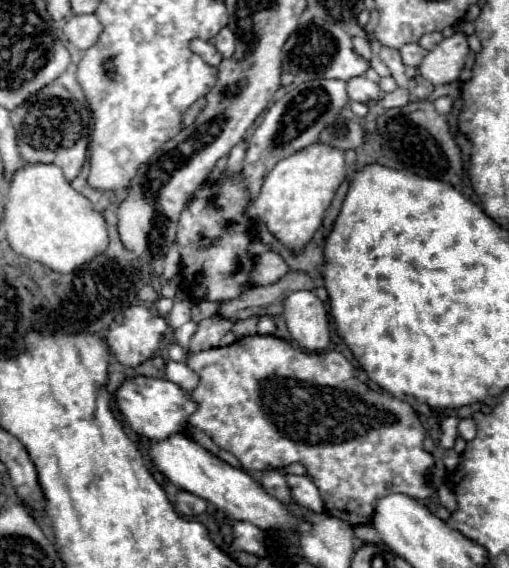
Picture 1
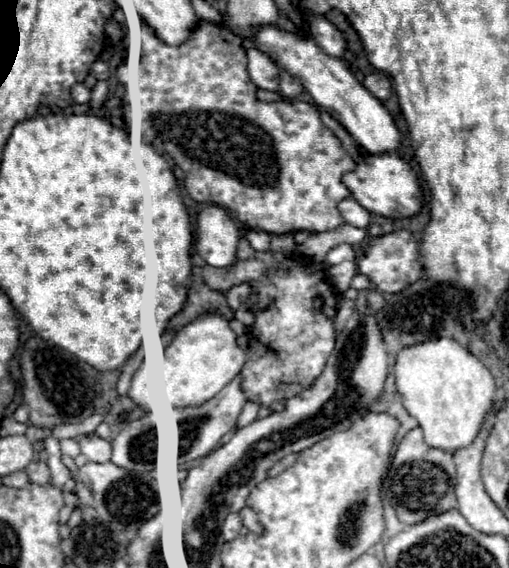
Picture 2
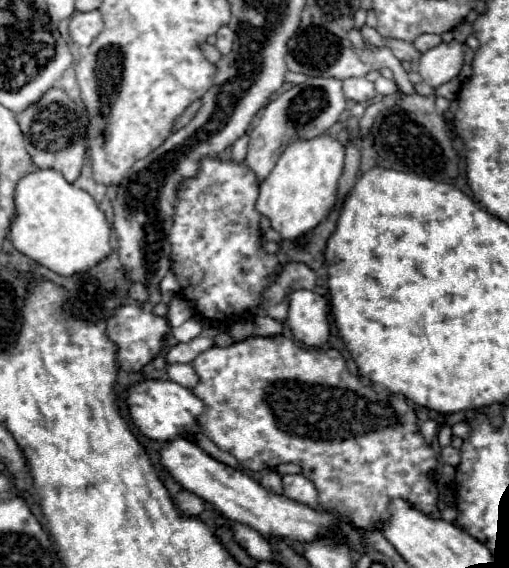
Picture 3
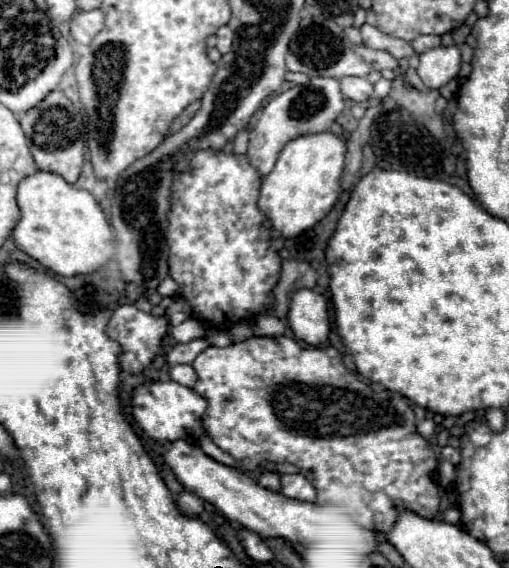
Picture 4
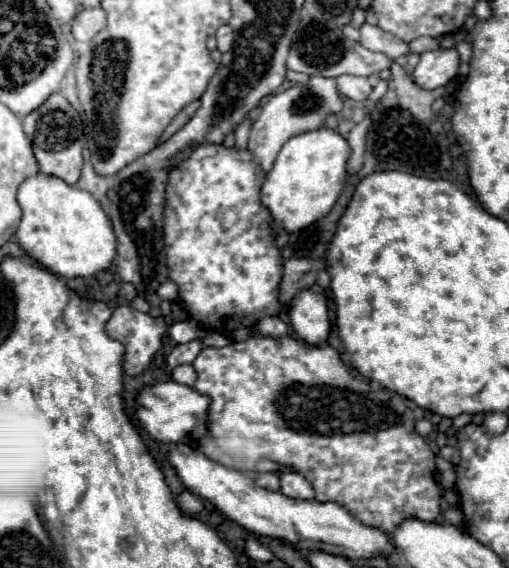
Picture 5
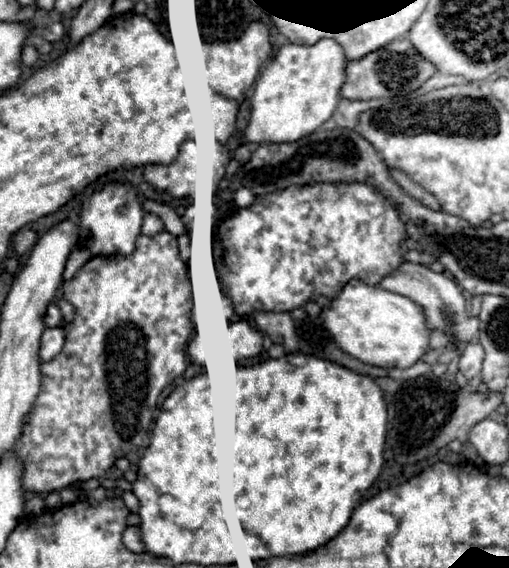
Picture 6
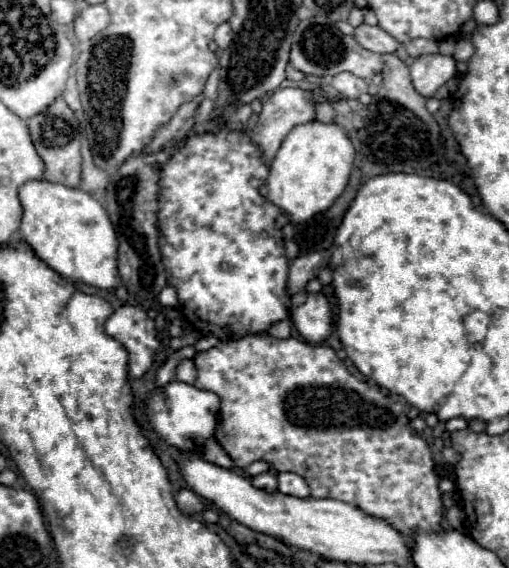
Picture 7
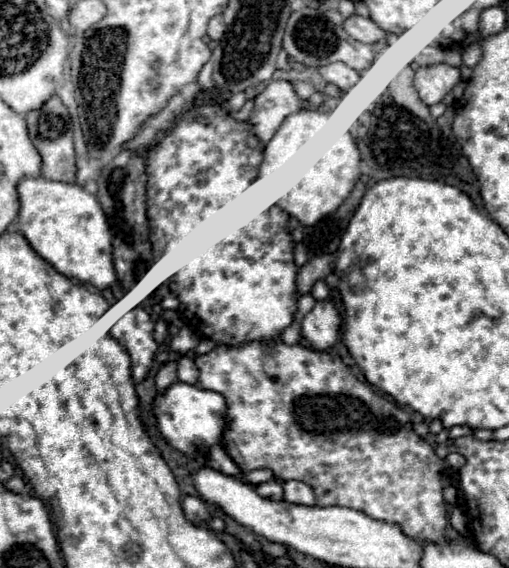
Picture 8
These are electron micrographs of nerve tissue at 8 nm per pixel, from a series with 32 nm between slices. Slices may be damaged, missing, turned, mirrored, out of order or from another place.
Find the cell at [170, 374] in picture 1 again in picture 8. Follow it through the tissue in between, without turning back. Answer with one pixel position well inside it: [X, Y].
[187, 372]

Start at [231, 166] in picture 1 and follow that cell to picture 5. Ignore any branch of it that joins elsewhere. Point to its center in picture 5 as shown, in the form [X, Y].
[243, 131]

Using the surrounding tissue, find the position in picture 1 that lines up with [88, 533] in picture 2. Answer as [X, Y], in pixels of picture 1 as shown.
[345, 7]

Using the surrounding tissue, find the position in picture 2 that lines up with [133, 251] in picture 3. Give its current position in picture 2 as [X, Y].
[376, 344]

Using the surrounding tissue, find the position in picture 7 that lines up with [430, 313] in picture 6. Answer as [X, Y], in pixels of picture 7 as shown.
[301, 122]

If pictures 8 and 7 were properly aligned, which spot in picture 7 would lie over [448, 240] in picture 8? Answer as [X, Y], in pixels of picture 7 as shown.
[446, 238]

